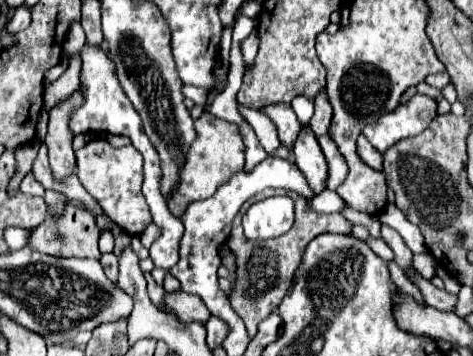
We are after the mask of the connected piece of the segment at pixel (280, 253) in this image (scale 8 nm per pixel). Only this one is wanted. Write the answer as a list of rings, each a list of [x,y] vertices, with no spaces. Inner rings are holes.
[[[289,192],[289,198],[293,198],[293,202],[295,202],[295,224],[287,234],[267,240],[267,242],[251,242],[249,238],[245,238],[243,226],[241,226],[241,218],[245,212],[239,210],[239,214],[233,220],[231,236],[227,240],[227,246],[237,256],[237,280],[231,288],[229,300],[231,300],[233,310],[245,322],[249,338],[253,338],[257,334],[257,324],[263,318],[267,318],[271,312],[275,312],[277,306],[281,304],[287,288],[291,286],[293,274],[301,264],[301,256],[303,256],[307,244],[323,232],[337,232],[337,234],[351,234],[353,232],[353,222],[349,222],[339,212],[326,215],[317,214],[307,208],[307,200],[303,196]]]

